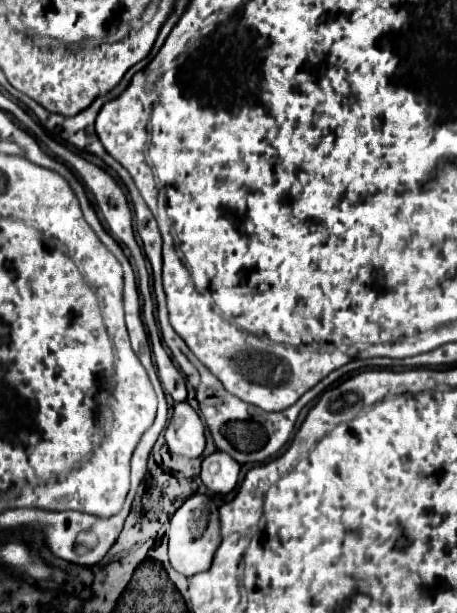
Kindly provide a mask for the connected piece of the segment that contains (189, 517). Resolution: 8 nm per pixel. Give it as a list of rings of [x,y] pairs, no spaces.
[[[207,494],[189,496],[183,506],[173,514],[169,526],[169,560],[171,566],[183,576],[193,576],[205,572],[211,566],[215,548],[221,544],[221,526],[219,512],[215,502]]]

